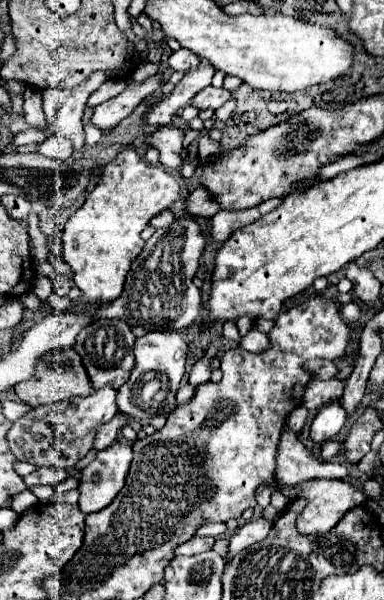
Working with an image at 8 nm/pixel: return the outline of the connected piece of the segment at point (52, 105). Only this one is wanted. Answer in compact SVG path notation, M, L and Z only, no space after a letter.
M93 73L91 81L77 85L75 89L45 89L43 91L43 111L47 115L49 129L57 135L67 137L73 149L79 151L85 145L83 137L83 109L89 95L99 89L107 77L103 73Z

